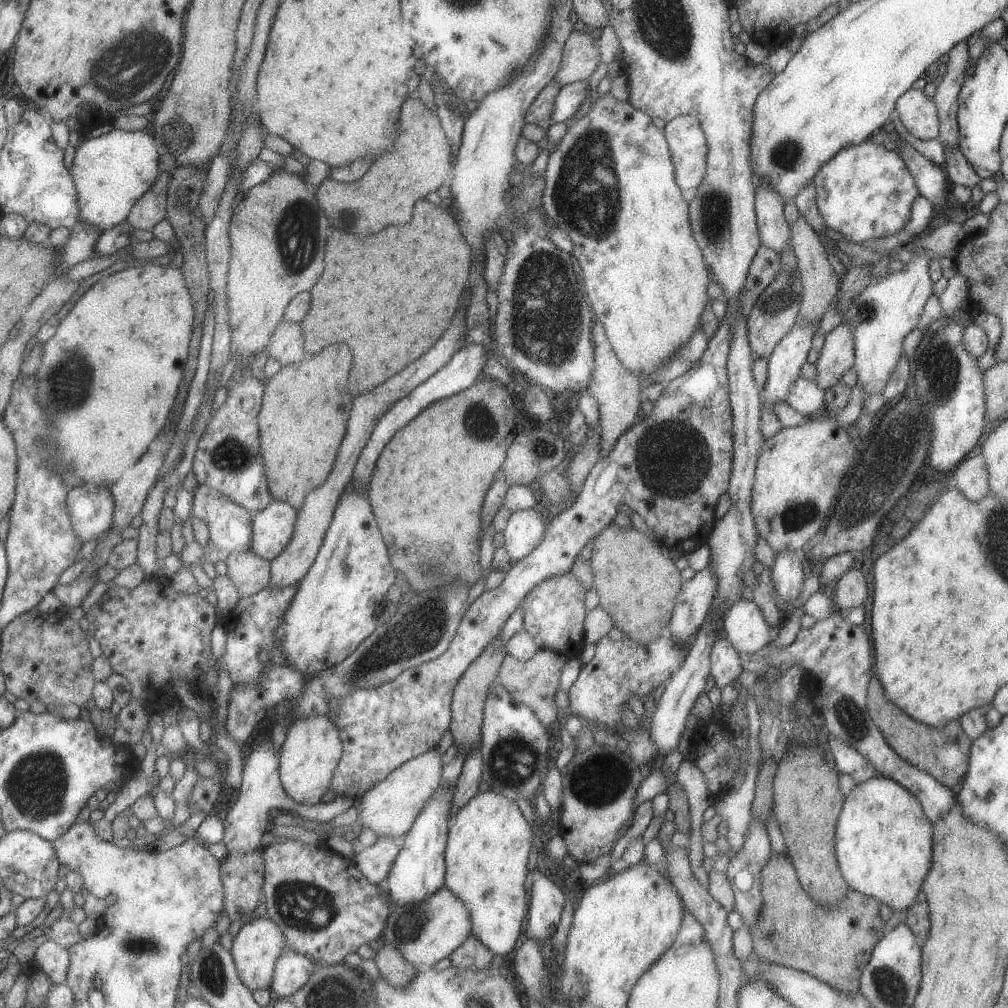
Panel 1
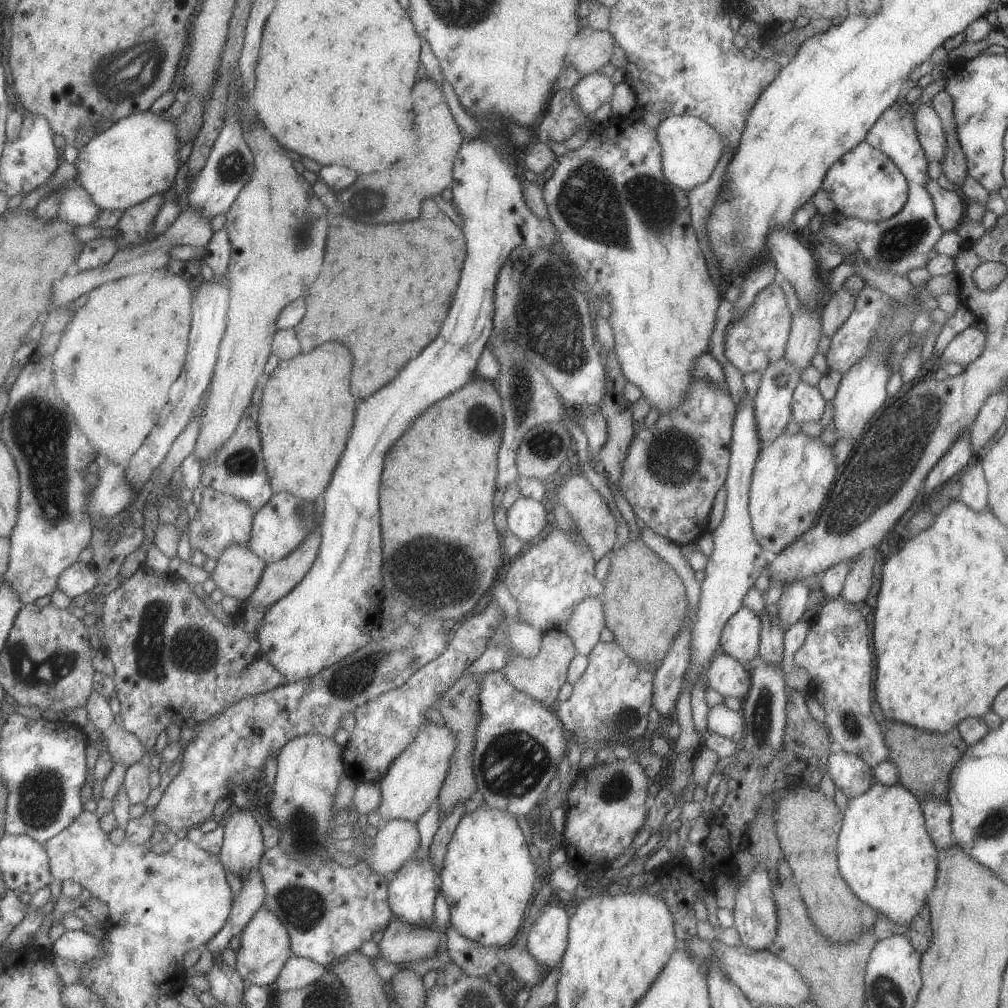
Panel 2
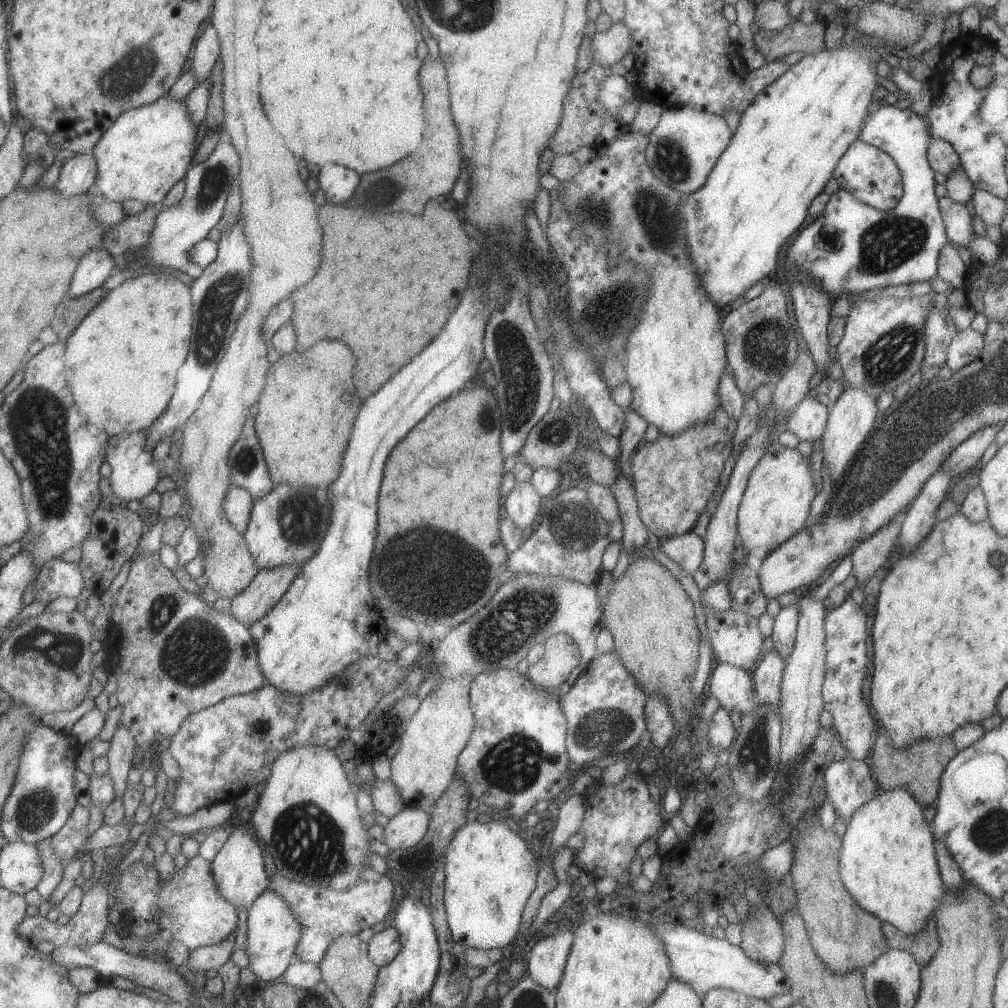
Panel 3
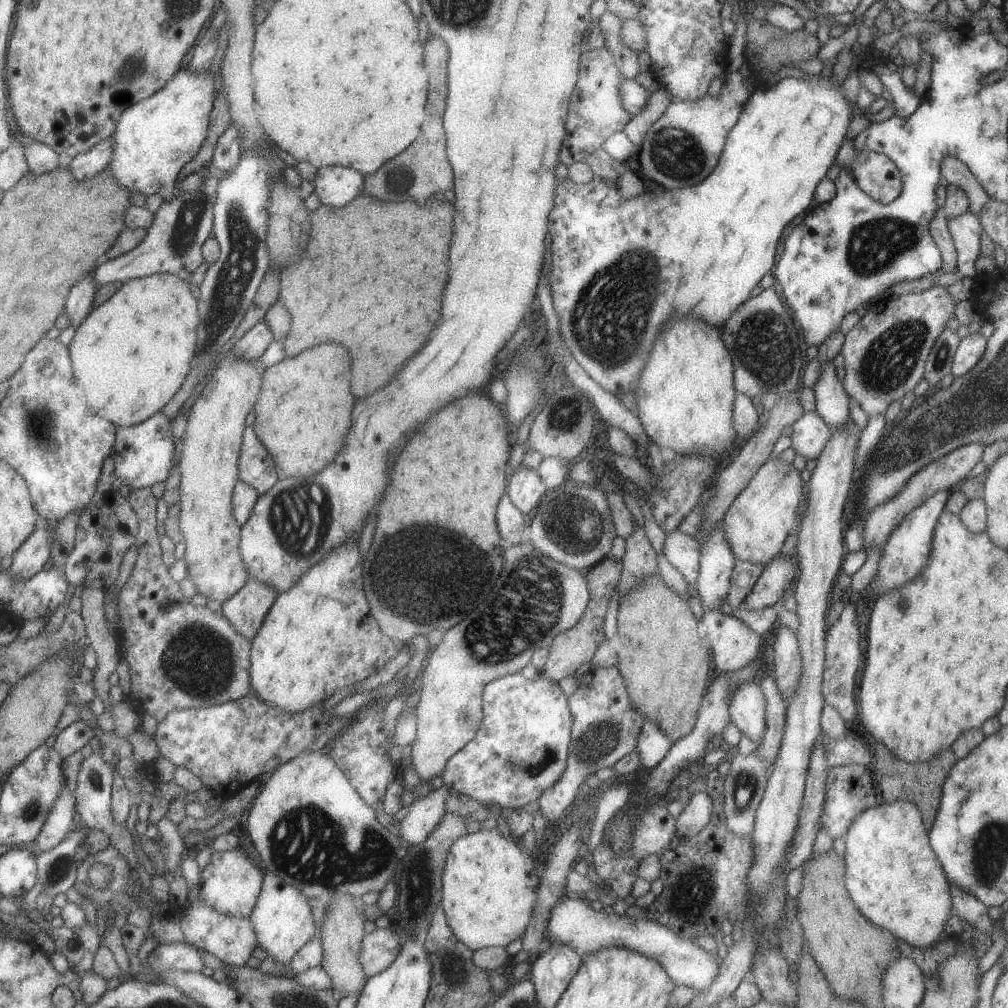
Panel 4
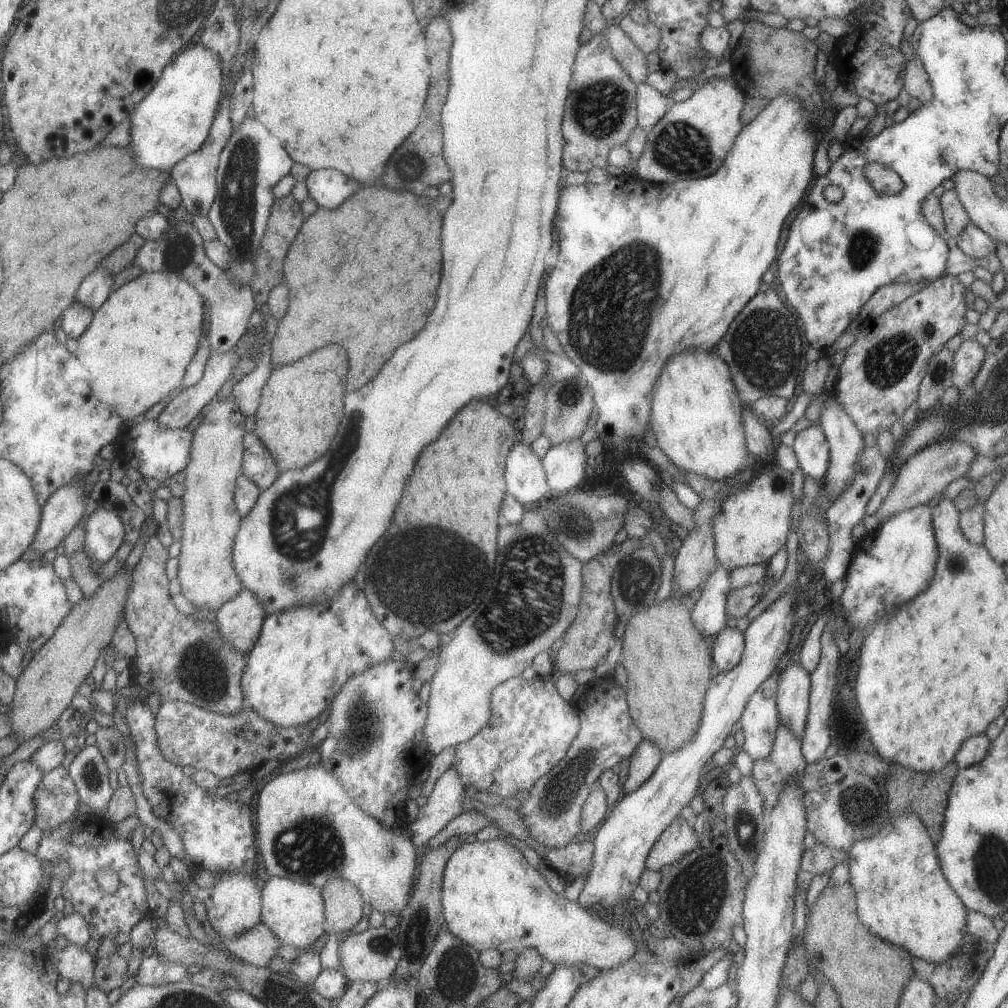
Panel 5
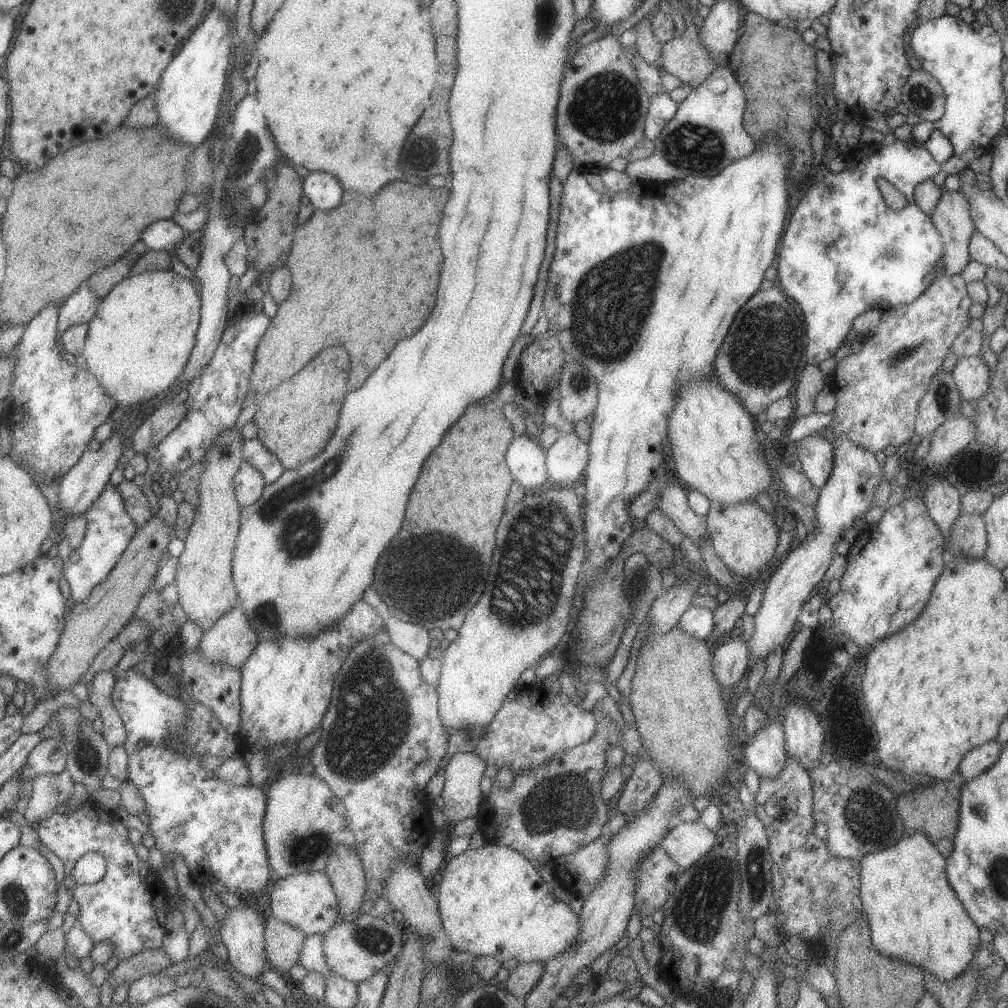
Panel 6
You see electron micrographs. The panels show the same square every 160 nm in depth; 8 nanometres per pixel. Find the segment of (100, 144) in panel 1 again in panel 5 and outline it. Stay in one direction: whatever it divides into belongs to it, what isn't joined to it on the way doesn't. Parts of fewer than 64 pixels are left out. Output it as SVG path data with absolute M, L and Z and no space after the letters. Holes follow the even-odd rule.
M196 43L186 47L162 68L151 92L129 115L130 144L134 161L140 166L170 171L175 163L197 150L208 137L222 90L218 54Z

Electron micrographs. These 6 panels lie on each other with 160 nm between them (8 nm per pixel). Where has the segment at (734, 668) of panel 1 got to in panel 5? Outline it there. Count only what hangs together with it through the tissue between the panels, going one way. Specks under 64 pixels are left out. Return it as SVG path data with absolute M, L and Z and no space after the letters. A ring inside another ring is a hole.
M770 674L745 704L740 716L744 734L741 750L754 761L765 758L772 749L775 731L780 722L776 709L777 674Z

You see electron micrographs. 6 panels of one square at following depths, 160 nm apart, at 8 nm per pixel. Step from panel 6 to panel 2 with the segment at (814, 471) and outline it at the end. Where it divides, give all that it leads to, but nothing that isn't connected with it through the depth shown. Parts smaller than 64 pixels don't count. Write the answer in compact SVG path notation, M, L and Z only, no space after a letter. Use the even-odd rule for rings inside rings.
M800 380L792 392L790 404L793 422L798 425L819 422L825 410L823 407L825 402L817 387L812 387Z

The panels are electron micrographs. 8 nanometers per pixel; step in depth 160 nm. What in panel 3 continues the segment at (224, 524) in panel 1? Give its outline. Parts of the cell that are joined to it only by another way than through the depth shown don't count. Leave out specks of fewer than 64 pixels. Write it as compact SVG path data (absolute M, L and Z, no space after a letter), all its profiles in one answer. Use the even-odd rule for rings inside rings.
M231 486L223 499L225 516L241 536L247 528L253 503L252 496L241 487Z

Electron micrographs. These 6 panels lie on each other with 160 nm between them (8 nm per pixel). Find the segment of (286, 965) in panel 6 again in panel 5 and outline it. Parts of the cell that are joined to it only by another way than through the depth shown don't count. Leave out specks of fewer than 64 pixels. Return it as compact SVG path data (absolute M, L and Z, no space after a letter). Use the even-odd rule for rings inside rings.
M259 921L251 930L244 932L236 939L223 939L219 935L224 948L243 960L244 963L256 967L269 968L282 942Z

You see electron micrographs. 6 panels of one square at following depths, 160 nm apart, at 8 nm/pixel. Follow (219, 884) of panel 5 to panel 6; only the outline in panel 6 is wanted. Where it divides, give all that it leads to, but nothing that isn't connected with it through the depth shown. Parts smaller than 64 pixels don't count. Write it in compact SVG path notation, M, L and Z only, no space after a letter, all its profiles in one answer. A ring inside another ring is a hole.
M245 902L239 907L229 908L218 923L221 926L220 940L227 949L226 961L235 972L251 979L269 969L263 952L265 922L253 908L245 906Z

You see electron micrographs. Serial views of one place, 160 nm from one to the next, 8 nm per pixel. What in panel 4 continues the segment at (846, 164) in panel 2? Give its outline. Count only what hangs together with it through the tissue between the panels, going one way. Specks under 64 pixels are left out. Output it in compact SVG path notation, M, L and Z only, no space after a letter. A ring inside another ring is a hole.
M844 138L834 158L839 167L849 167L851 180L873 200L887 204L898 198L903 188L900 170L881 153L856 151L852 140Z

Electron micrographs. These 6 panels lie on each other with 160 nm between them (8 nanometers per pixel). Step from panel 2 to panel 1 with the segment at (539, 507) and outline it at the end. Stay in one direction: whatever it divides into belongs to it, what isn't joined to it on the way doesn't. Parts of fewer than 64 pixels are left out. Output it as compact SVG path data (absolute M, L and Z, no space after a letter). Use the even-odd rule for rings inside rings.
M519 509L513 511L506 521L505 528L502 530L504 535L505 550L509 553L510 564L528 555L541 542L544 533L544 522L540 515L540 509Z

